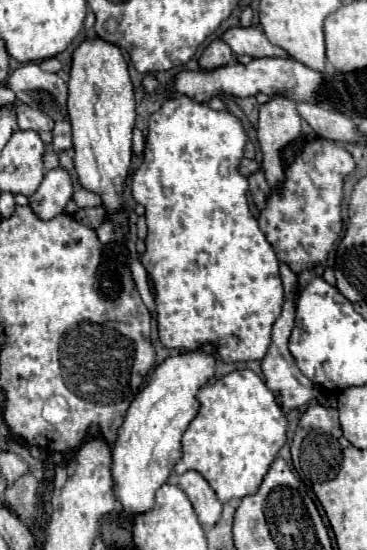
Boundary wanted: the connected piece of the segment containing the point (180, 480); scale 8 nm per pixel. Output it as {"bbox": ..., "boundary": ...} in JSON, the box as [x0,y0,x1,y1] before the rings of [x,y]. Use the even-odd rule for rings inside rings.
{"bbox":[167,471,223,527],"boundary":[[[187,471],[183,475],[173,473],[167,479],[167,483],[173,483],[173,485],[177,485],[179,489],[183,489],[187,493],[201,525],[213,527],[217,523],[223,503],[217,499],[215,491],[211,489],[211,485],[205,481],[205,477],[201,473],[197,473],[197,471]]]}

